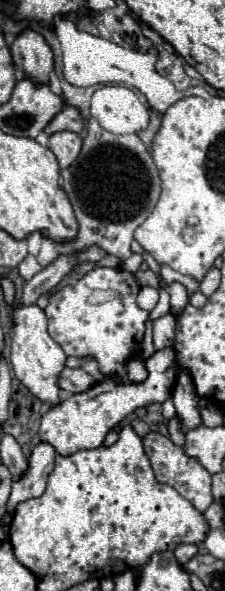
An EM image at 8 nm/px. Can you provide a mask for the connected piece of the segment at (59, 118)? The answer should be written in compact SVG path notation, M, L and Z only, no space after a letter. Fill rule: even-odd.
M70 106L62 108L52 118L52 122L44 128L44 132L48 136L52 136L56 132L62 132L62 130L70 130L70 132L80 132L82 130L82 116L80 116L80 112L76 108L70 108Z

